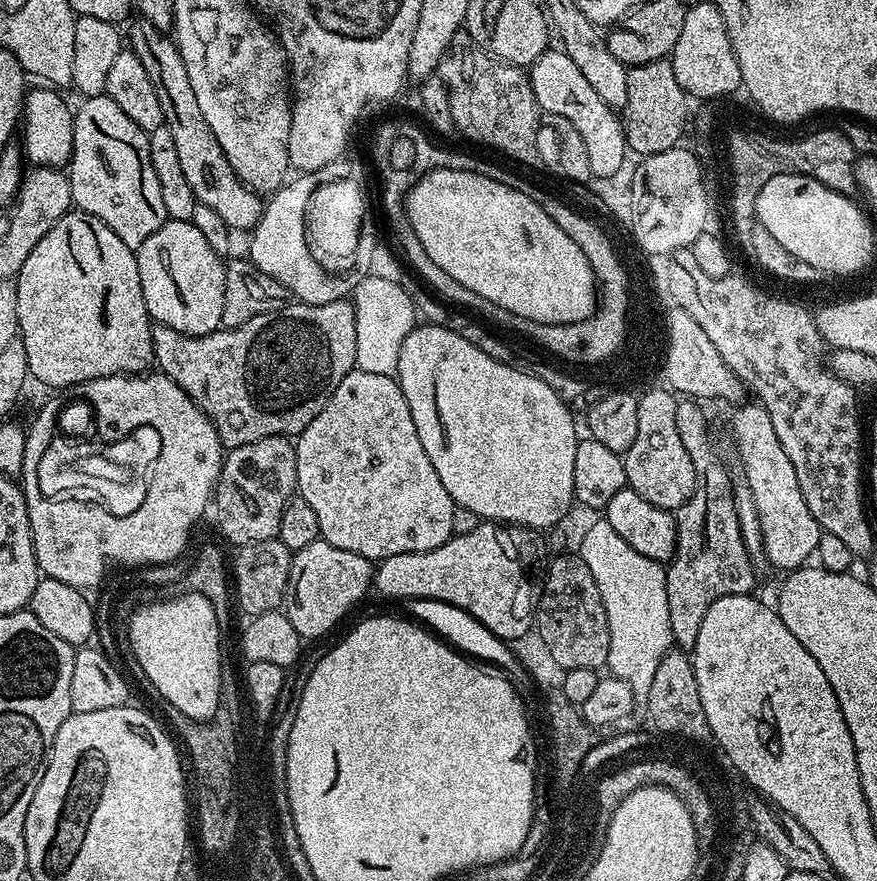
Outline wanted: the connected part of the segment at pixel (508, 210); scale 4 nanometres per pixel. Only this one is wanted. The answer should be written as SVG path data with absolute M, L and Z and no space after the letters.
M456 166L435 168L431 172L424 173L424 176L408 189L406 211L414 234L418 234L418 242L422 242L422 250L426 250L426 254L430 254L430 262L434 262L434 266L446 270L446 274L450 274L450 278L454 278L454 282L462 282L462 286L466 286L466 290L474 290L474 294L489 300L493 308L501 308L510 314L533 320L539 324L576 324L596 311L598 285L590 262L586 262L586 254L582 254L582 250L578 250L578 242L574 242L574 238L570 238L570 234L566 234L566 230L562 230L562 226L558 226L558 222L554 222L554 218L550 218L548 209L543 208L534 197L526 195L521 190L511 188L509 185L495 181L494 178L486 177L482 173L468 168L467 170L456 168Z

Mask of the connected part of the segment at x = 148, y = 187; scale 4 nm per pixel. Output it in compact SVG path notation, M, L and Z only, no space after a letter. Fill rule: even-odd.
M106 94L87 97L81 109L74 115L72 125L74 150L66 171L73 205L79 211L106 222L106 226L110 226L110 230L114 230L114 234L118 234L118 238L126 242L126 246L134 250L139 248L140 244L146 242L146 238L150 238L150 234L154 234L154 230L161 228L168 219L166 205L162 202L162 190L158 186L158 174L154 174L154 162L150 162L148 133L143 132L134 122L130 122L130 118L122 114L118 102L114 102Z

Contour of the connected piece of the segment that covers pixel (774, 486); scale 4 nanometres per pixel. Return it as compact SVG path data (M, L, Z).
M758 402L748 403L741 403L737 407L741 408L732 416L732 440L736 443L740 464L744 467L742 479L750 486L750 494L754 496L768 564L783 570L795 570L813 559L822 529L814 514L810 514L806 498L802 498L798 474L794 474L790 458L786 458L786 450L782 450L778 434L774 434L774 422L770 422L770 414Z

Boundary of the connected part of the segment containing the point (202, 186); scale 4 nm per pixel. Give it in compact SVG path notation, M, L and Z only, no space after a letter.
M140 18L132 28L130 51L138 58L138 62L142 62L150 83L154 85L154 94L158 94L158 103L162 106L164 127L170 130L170 138L174 138L174 150L178 153L178 162L182 162L182 174L186 174L186 182L190 182L190 190L194 190L197 201L210 206L210 210L215 210L230 230L255 228L264 213L265 201L248 185L241 182L234 166L230 166L222 146L218 146L218 138L214 138L202 109L198 107L198 97L194 94L194 86L190 86L190 74L186 74L186 62L182 62L182 54L176 46L175 39L171 35L159 32L150 22Z

